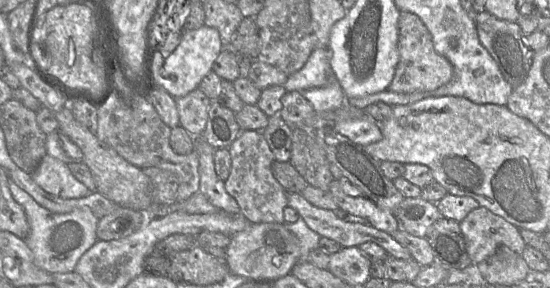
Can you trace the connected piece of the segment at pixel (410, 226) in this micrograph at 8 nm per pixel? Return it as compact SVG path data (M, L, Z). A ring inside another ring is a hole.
M405 197L392 213L401 229L417 237L426 237L429 227L443 217L435 203L421 197Z

